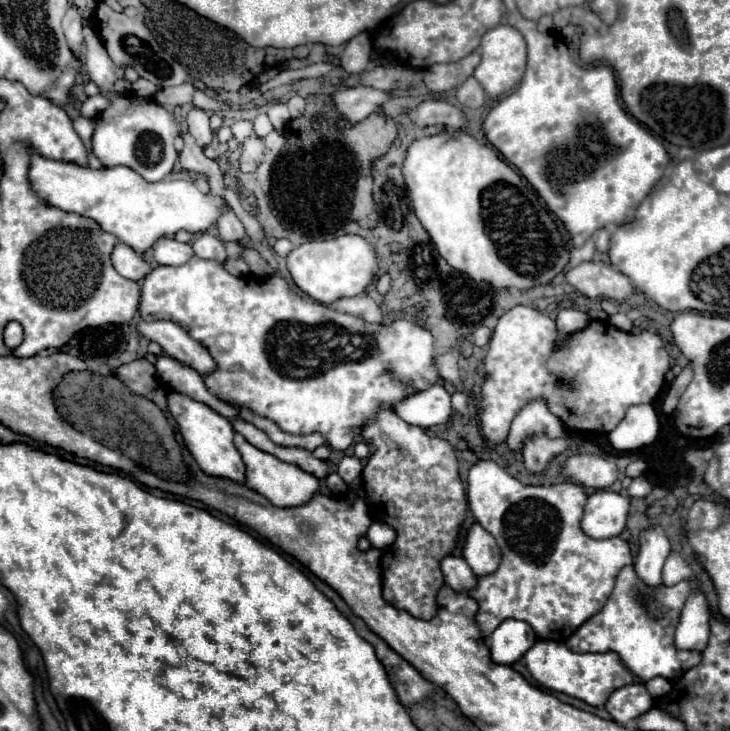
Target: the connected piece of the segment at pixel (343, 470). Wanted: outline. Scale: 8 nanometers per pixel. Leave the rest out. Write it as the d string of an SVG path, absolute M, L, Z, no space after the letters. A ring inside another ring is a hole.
M356 456L344 458L344 460L338 464L338 474L340 474L340 478L342 478L348 486L352 486L352 484L356 482L356 478L362 476L362 470L364 470L362 460L358 460Z

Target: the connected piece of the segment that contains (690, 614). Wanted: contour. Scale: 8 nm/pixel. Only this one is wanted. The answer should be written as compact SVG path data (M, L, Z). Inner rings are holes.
M696 588L690 592L676 626L674 644L678 650L698 650L704 652L710 640L710 606L706 594Z

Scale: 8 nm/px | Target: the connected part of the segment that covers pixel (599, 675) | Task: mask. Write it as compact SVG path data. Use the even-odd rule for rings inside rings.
M538 640L534 648L526 652L524 662L530 674L536 678L536 682L540 682L542 686L554 692L564 692L568 696L580 698L590 706L604 706L604 702L614 690L634 682L634 674L628 668L622 668L622 662L618 660L618 656L614 656L614 652L576 654L570 652L564 644L552 640Z

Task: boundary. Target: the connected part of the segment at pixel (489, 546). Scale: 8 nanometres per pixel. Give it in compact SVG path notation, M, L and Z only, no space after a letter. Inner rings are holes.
M474 522L464 536L462 558L476 576L486 576L498 568L500 548L496 546L496 540L478 522Z

